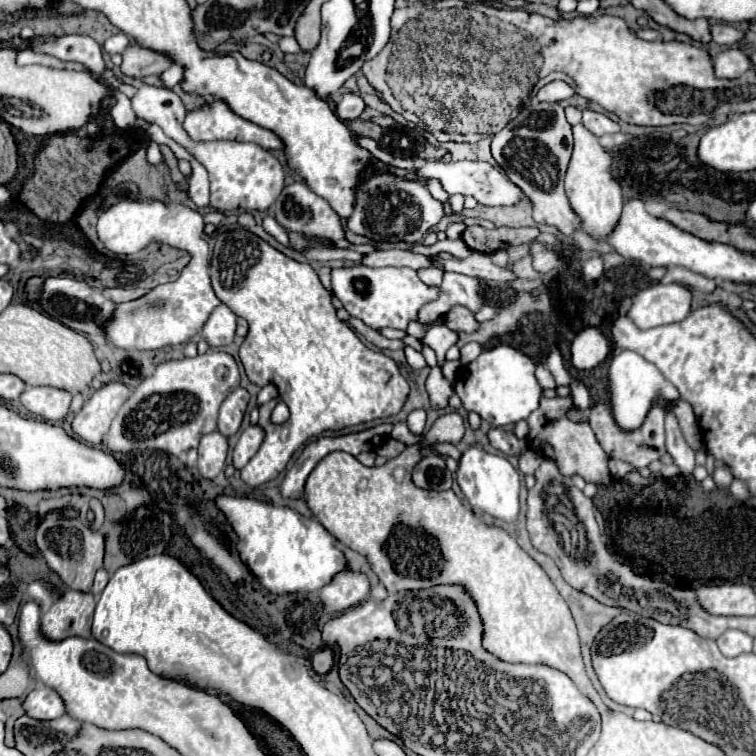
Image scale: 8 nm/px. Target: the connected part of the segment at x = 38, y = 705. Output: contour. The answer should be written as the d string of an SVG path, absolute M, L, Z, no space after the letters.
M50 687L34 689L24 701L24 709L26 709L28 717L40 719L40 721L58 719L58 717L62 717L66 713L62 697Z

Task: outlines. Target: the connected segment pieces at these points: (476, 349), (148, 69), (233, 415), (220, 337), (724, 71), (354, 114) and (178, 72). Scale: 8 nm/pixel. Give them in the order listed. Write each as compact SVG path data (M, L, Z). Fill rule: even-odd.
M466 343L460 349L460 361L474 361L482 353L482 345L478 343Z
M132 41L132 47L122 55L122 73L128 77L138 77L138 73L160 73L170 65L170 59L144 49Z
M238 387L234 389L226 399L224 403L220 405L220 417L218 417L218 431L226 437L234 435L240 425L242 425L242 419L244 419L244 413L246 413L246 405L248 405L248 391Z
M218 305L202 327L202 337L208 341L210 347L230 345L234 333L236 333L236 315L226 305Z
M740 47L726 49L726 51L722 51L722 53L716 55L714 67L716 67L716 75L718 77L734 79L734 77L740 77L742 73L746 73L748 69L752 69L752 59Z
M346 93L342 97L342 101L338 103L338 107L336 107L336 115L340 115L340 119L344 119L344 121L352 121L352 119L360 117L364 107L366 105L364 105L364 99L360 95Z
M170 65L162 75L160 75L160 81L166 89L174 89L182 79L182 67L176 67L176 65Z

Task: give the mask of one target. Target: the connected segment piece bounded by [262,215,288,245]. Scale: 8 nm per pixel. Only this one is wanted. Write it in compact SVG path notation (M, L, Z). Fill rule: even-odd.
M266 215L264 217L264 221L262 221L262 227L264 227L264 231L268 233L268 235L272 235L278 243L282 243L282 245L288 245L288 235L286 235L286 229L272 217L272 215Z

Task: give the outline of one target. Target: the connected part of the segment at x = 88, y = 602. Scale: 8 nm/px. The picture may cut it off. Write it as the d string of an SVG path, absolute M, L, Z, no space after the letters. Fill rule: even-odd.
M66 591L48 613L40 619L40 631L50 641L62 641L68 637L92 637L92 617L96 599L92 593Z

